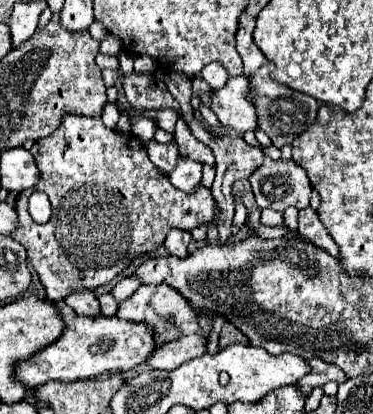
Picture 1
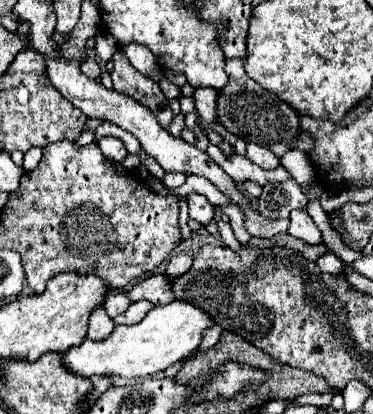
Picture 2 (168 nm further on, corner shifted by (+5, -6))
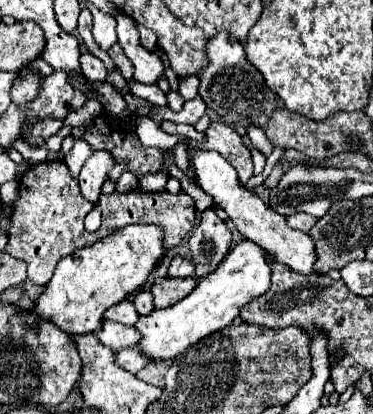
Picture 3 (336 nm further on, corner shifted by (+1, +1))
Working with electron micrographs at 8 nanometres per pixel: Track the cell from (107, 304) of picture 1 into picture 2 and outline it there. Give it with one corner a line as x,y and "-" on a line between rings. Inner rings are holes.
119,292
119,294
109,294
103,306
105,306
105,310
109,312
109,316
111,316
111,318
115,318
115,316
119,316
121,312
125,312
129,304
131,304
129,296
127,296
127,294
123,294
123,292

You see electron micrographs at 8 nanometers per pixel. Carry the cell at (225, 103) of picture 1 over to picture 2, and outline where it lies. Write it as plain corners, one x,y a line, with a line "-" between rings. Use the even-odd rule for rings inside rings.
197,88
193,92
195,110
203,118
203,122
213,124
215,122
215,104
217,104
217,90
213,88

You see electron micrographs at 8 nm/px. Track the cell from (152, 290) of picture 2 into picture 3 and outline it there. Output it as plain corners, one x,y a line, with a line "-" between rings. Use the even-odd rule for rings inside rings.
163,277
157,283
151,285
151,293
153,293
153,303
155,307
165,307
165,305
173,305
177,303
181,297
185,297
193,287
197,285
197,281
193,277

